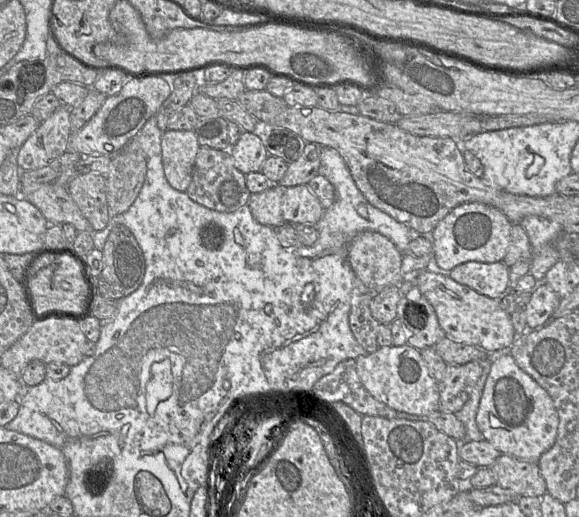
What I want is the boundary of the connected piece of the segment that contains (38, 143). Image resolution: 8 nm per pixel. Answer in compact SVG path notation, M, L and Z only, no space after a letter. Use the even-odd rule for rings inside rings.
M61 105L16 150L20 170L35 170L69 150L71 137L70 109Z

